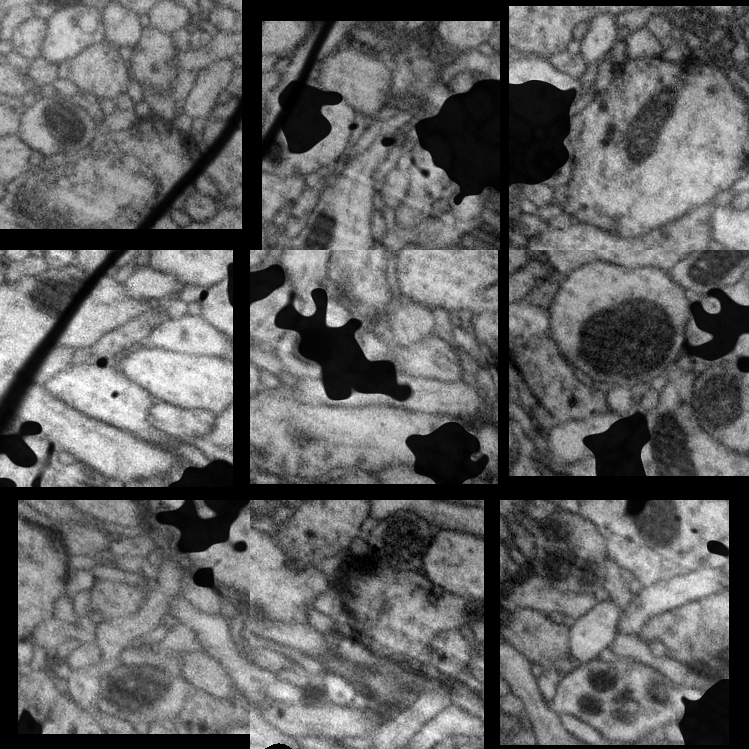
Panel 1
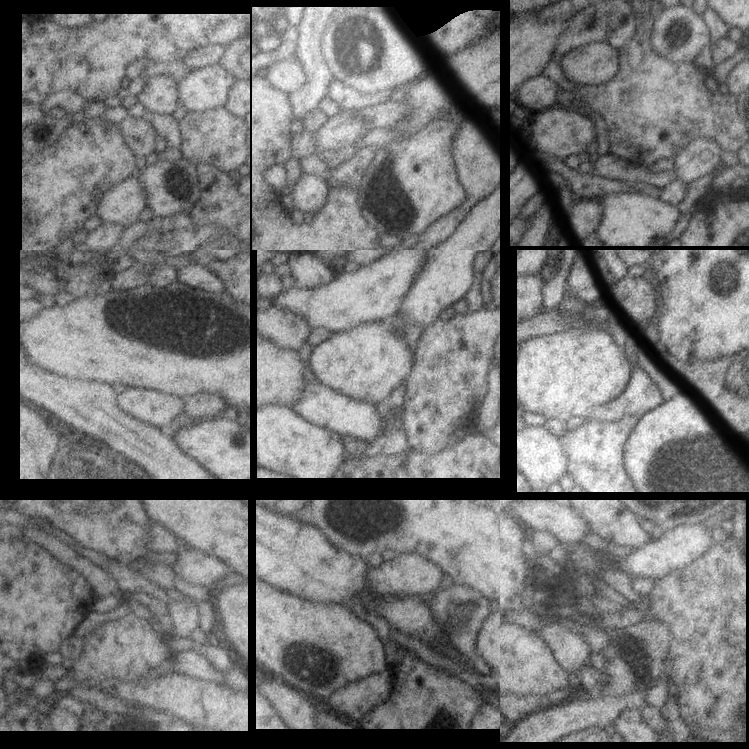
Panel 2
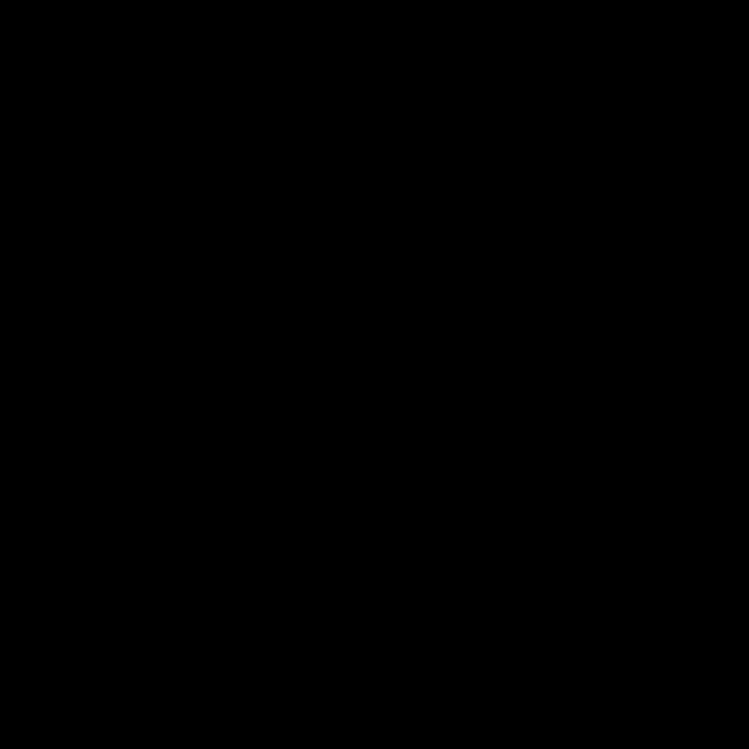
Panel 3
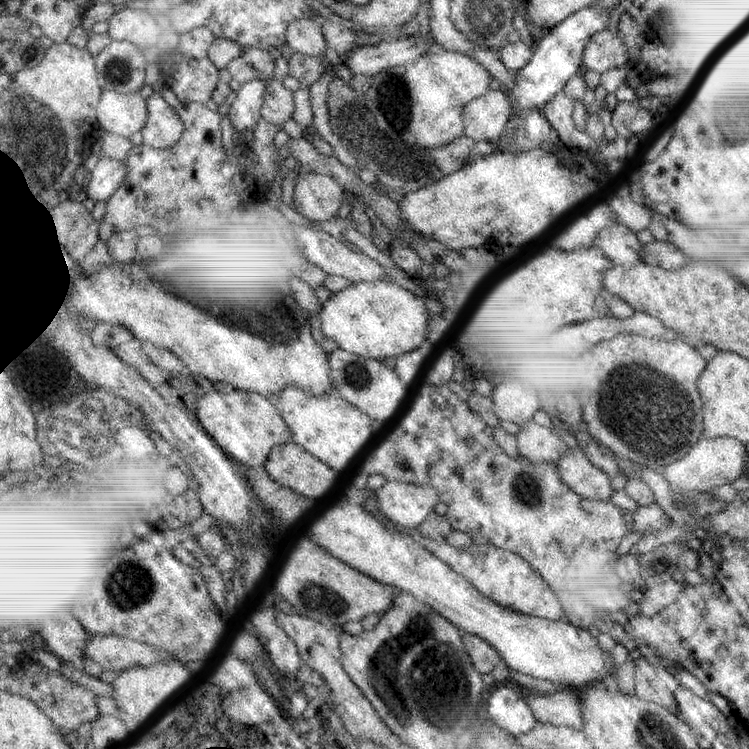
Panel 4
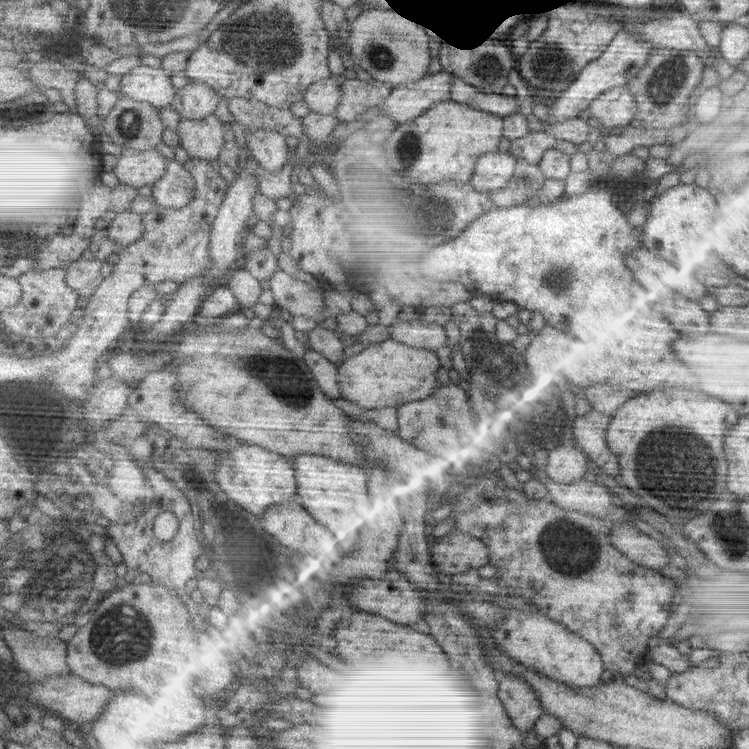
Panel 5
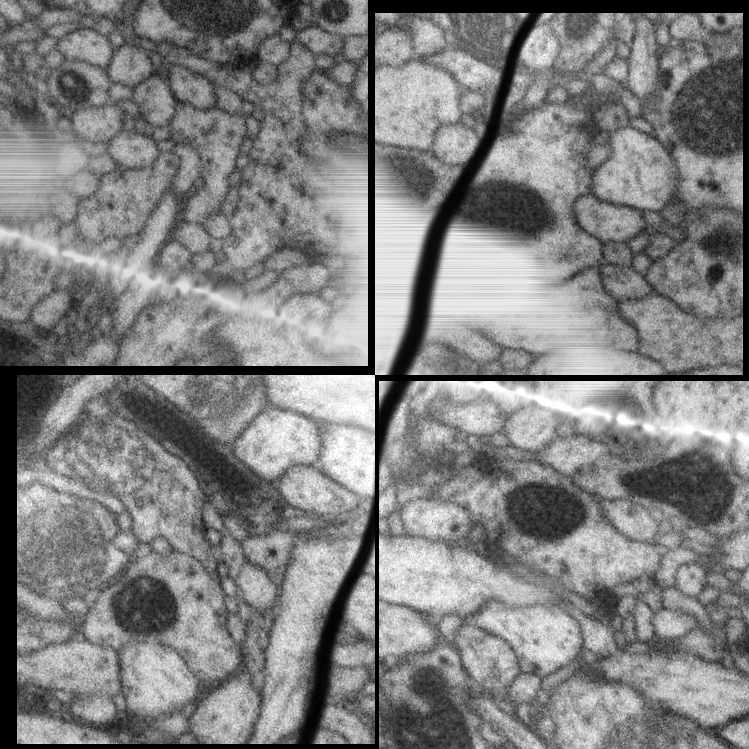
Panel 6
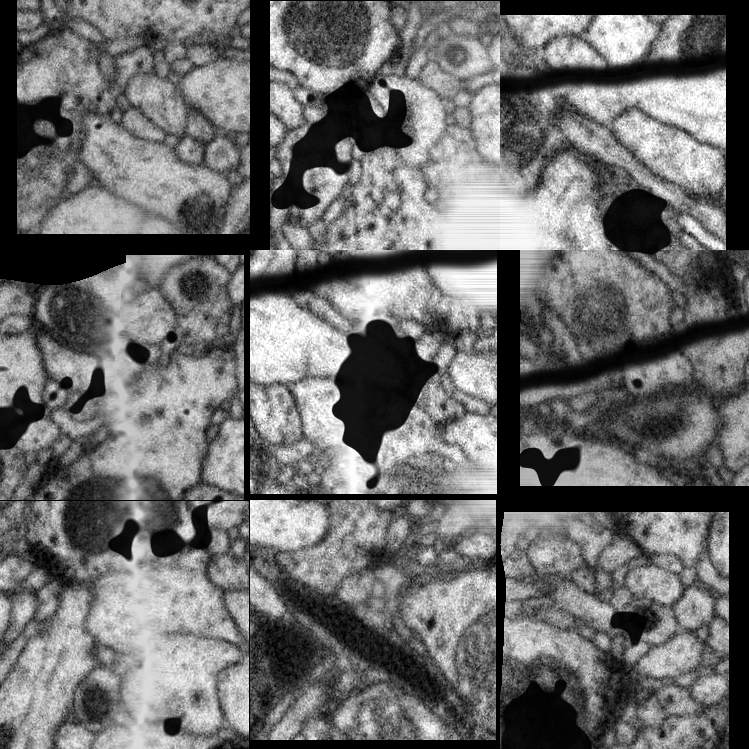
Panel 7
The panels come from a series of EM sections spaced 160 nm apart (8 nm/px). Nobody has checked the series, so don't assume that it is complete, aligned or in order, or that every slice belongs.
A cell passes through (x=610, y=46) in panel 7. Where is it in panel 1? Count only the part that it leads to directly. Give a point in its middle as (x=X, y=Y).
(x=194, y=382)

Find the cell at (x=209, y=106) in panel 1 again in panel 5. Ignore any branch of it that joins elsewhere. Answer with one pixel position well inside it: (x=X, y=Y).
(x=407, y=103)

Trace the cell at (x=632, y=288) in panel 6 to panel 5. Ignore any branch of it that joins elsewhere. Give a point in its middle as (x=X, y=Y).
(x=691, y=321)

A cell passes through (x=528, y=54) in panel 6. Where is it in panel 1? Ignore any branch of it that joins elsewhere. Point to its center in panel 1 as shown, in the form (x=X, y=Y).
(x=464, y=27)

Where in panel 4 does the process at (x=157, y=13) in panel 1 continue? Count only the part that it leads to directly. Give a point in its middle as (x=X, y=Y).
(x=307, y=37)

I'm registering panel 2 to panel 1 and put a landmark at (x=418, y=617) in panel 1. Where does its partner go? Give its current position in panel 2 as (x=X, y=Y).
(x=458, y=692)

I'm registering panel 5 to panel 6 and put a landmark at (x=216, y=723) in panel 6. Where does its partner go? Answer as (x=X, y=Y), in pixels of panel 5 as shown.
(x=198, y=736)

